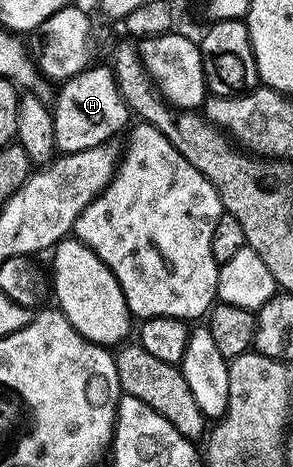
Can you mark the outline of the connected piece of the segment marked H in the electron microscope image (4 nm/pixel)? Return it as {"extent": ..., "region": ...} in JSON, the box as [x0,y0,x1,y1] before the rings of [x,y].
{"extent":[51,64,131,147],"region":[[[108,64],[95,65],[64,82],[60,86],[61,98],[58,99],[57,106],[54,104],[51,109],[58,138],[62,142],[70,141],[70,146],[73,147],[90,147],[112,142],[116,133],[126,132],[131,121],[129,105],[119,91],[119,83],[112,68]]]}

